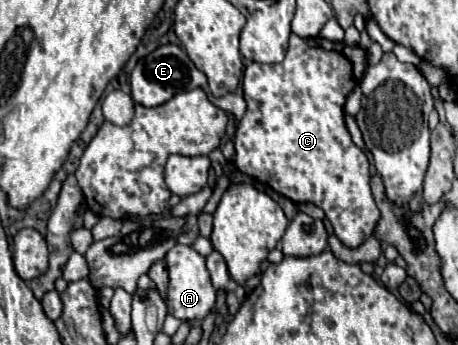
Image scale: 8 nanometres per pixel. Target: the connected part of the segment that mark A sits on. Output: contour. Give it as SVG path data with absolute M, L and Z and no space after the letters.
M176 245L166 259L168 271L170 271L170 285L168 285L168 311L182 319L204 319L214 303L216 303L216 289L212 287L210 273L206 269L206 259L196 253L190 245Z

